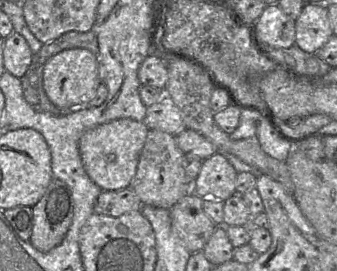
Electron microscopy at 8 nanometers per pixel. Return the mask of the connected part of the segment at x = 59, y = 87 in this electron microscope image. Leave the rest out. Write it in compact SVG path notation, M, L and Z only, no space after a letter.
M70 48L52 56L43 69L43 88L49 100L57 107L89 103L99 84L98 54L86 48Z

